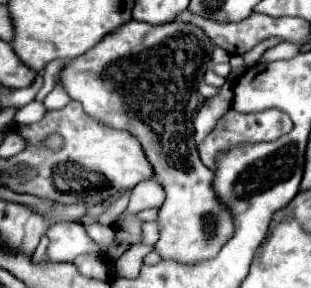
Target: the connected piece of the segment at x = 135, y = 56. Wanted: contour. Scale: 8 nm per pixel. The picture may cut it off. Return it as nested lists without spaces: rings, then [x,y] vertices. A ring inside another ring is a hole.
[[[132,19],[114,29],[112,33],[108,33],[86,55],[70,59],[64,71],[60,73],[60,83],[64,85],[66,93],[74,101],[80,101],[90,117],[94,117],[104,127],[128,131],[140,141],[146,159],[154,167],[154,179],[164,187],[166,193],[166,199],[158,209],[156,221],[160,227],[160,239],[154,245],[154,249],[160,253],[160,257],[172,257],[182,263],[194,263],[214,257],[218,249],[232,237],[234,229],[230,211],[224,205],[220,205],[210,187],[212,171],[200,161],[198,149],[194,145],[192,115],[202,103],[198,95],[198,83],[204,77],[206,61],[210,61],[212,49],[214,49],[212,39],[198,25],[182,21],[172,21],[166,25],[150,25]]]

